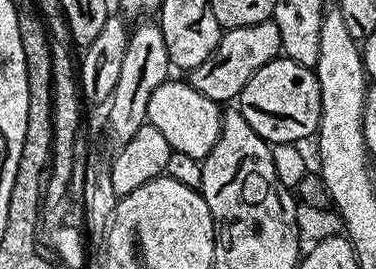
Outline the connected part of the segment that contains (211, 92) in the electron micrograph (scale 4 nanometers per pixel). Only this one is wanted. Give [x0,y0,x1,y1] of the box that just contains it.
[188,18,281,102]

